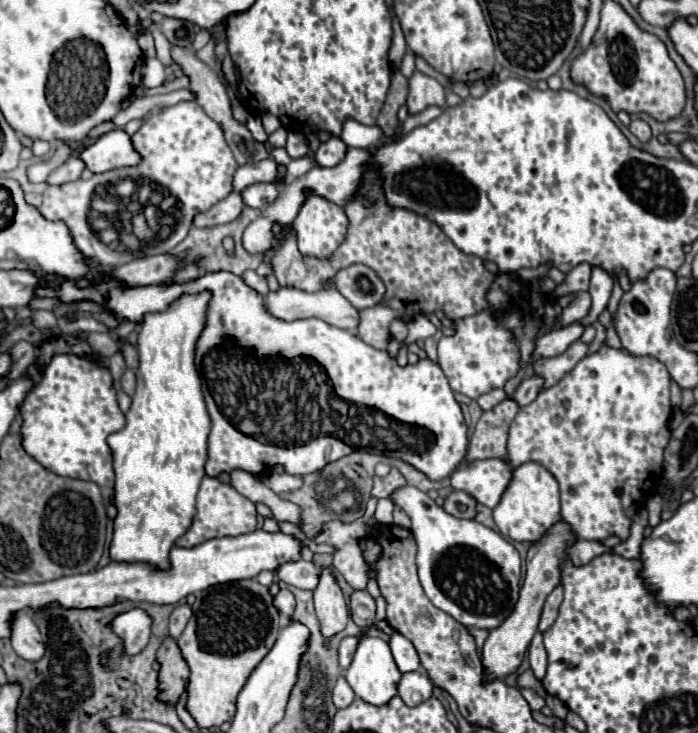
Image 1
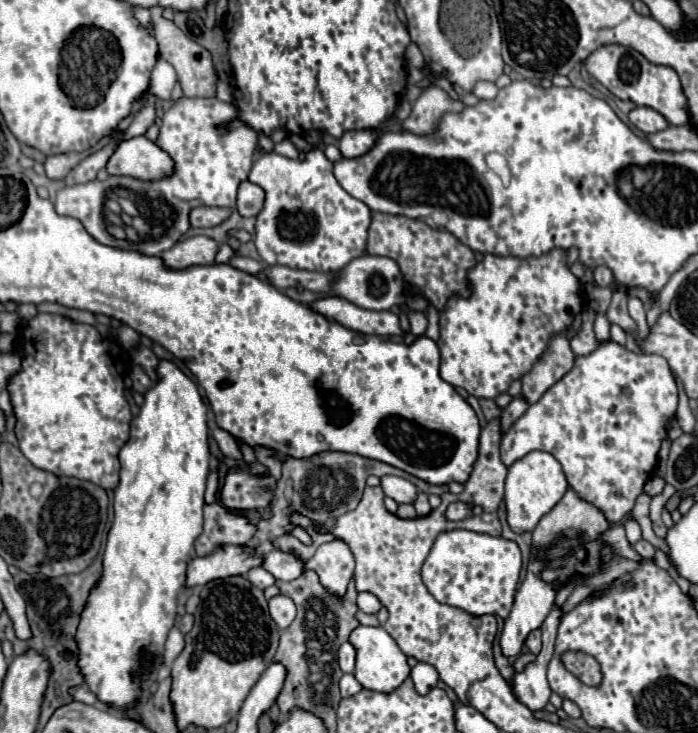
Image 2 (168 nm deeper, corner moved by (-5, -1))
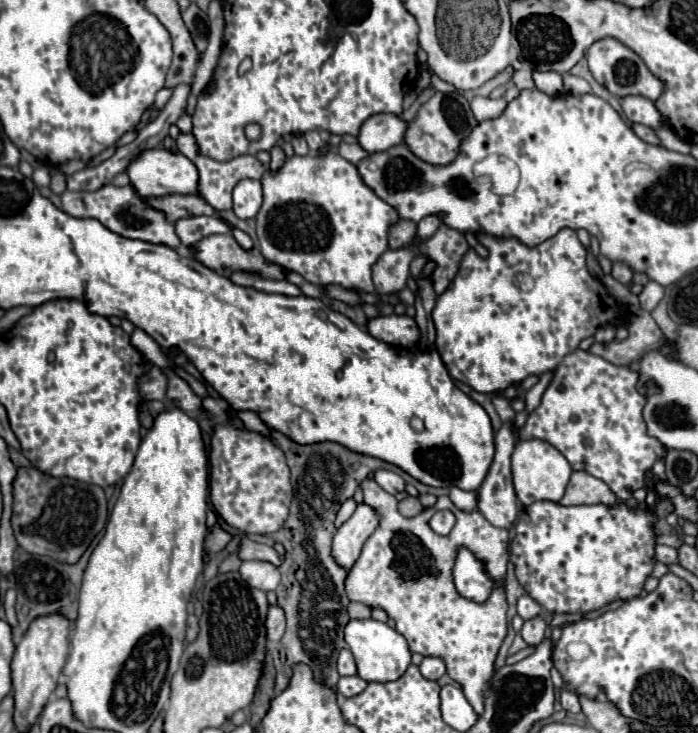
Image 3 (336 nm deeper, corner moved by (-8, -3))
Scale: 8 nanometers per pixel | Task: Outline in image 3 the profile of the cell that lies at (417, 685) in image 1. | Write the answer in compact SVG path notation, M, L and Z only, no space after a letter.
M425 657L423 663L419 665L419 671L421 671L421 675L425 679L437 681L439 677L445 675L445 663L441 659L437 659L437 657Z

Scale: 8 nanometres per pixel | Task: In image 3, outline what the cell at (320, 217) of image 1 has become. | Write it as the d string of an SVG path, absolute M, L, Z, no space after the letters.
M335 149L327 151L325 155L319 155L319 153L317 155L305 155L305 157L293 155L293 157L285 159L285 163L277 171L267 169L265 175L261 177L261 185L263 185L263 205L261 205L261 209L257 213L257 239L259 239L259 251L261 251L261 255L267 261L277 263L277 265L281 265L281 267L285 267L289 271L299 273L309 283L315 283L315 285L341 285L345 289L361 289L365 293L373 291L371 265L387 249L387 229L399 217L397 217L397 213L395 213L393 207L389 207L385 201L381 201L379 197L375 197L375 193L371 193L371 189L367 189L367 185L363 185L363 181L359 181L359 173L357 173L357 169L355 169L353 163L345 161L343 157L339 157L339 153L335 153Z

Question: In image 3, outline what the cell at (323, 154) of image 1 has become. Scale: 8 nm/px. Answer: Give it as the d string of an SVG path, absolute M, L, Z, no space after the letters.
M375 115L369 117L359 131L359 145L367 153L385 151L393 145L399 145L403 141L403 129L407 129L407 123L403 123L397 115Z

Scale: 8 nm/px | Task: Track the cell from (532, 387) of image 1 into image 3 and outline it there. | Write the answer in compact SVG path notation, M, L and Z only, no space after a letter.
M505 421L503 427L495 435L495 459L479 489L479 511L491 525L503 527L503 529L509 529L513 525L513 521L517 517L517 509L519 509L519 501L515 497L513 481L511 481L511 453L515 449L515 443L517 443L517 437L515 437L513 421Z

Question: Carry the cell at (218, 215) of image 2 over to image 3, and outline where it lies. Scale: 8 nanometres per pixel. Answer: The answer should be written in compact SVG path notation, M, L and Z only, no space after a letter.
M165 195L165 197L153 197L147 199L151 205L157 209L163 209L167 213L169 221L179 221L185 217L197 217L197 215L215 215L215 209L207 205L201 197L197 195Z

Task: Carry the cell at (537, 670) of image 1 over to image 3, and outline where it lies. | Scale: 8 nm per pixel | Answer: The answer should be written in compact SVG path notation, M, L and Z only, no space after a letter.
M535 617L535 619L523 623L521 637L525 639L527 645L539 645L545 639L545 629L547 629L547 625L545 625L543 617Z

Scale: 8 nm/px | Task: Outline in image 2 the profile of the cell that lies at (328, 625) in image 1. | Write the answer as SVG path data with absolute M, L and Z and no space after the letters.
M334 539L330 543L320 545L316 555L302 563L308 569L314 569L322 585L334 595L344 595L346 585L354 575L354 555L342 539Z

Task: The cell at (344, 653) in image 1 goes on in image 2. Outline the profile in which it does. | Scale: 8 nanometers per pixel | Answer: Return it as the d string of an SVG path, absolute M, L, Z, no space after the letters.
M344 643L338 651L338 663L342 673L352 673L354 671L354 659L356 659L356 649L350 643Z

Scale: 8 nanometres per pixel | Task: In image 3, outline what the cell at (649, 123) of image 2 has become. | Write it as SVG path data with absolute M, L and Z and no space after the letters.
M629 95L623 101L625 101L625 105L621 105L621 107L631 123L641 123L651 129L667 127L663 115L659 113L659 109L655 107L653 101L645 99L645 97L635 97L635 95Z

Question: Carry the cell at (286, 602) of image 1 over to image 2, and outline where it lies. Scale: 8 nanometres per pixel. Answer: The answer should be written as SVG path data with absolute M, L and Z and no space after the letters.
M276 595L276 597L272 597L268 601L268 605L270 605L270 615L272 615L272 619L274 619L274 623L276 623L276 627L280 631L286 629L294 621L296 605L294 605L294 601L290 597Z

